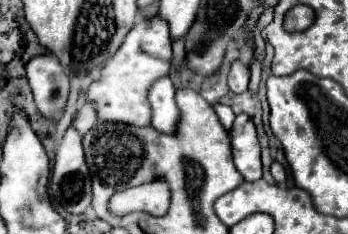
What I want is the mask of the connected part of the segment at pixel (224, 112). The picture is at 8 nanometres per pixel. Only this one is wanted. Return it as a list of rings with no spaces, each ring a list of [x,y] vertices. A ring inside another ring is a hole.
[[[214,104],[214,110],[220,118],[220,122],[226,126],[226,130],[230,130],[232,126],[232,120],[234,120],[234,114],[232,114],[232,108],[230,106],[224,106],[224,104]]]

